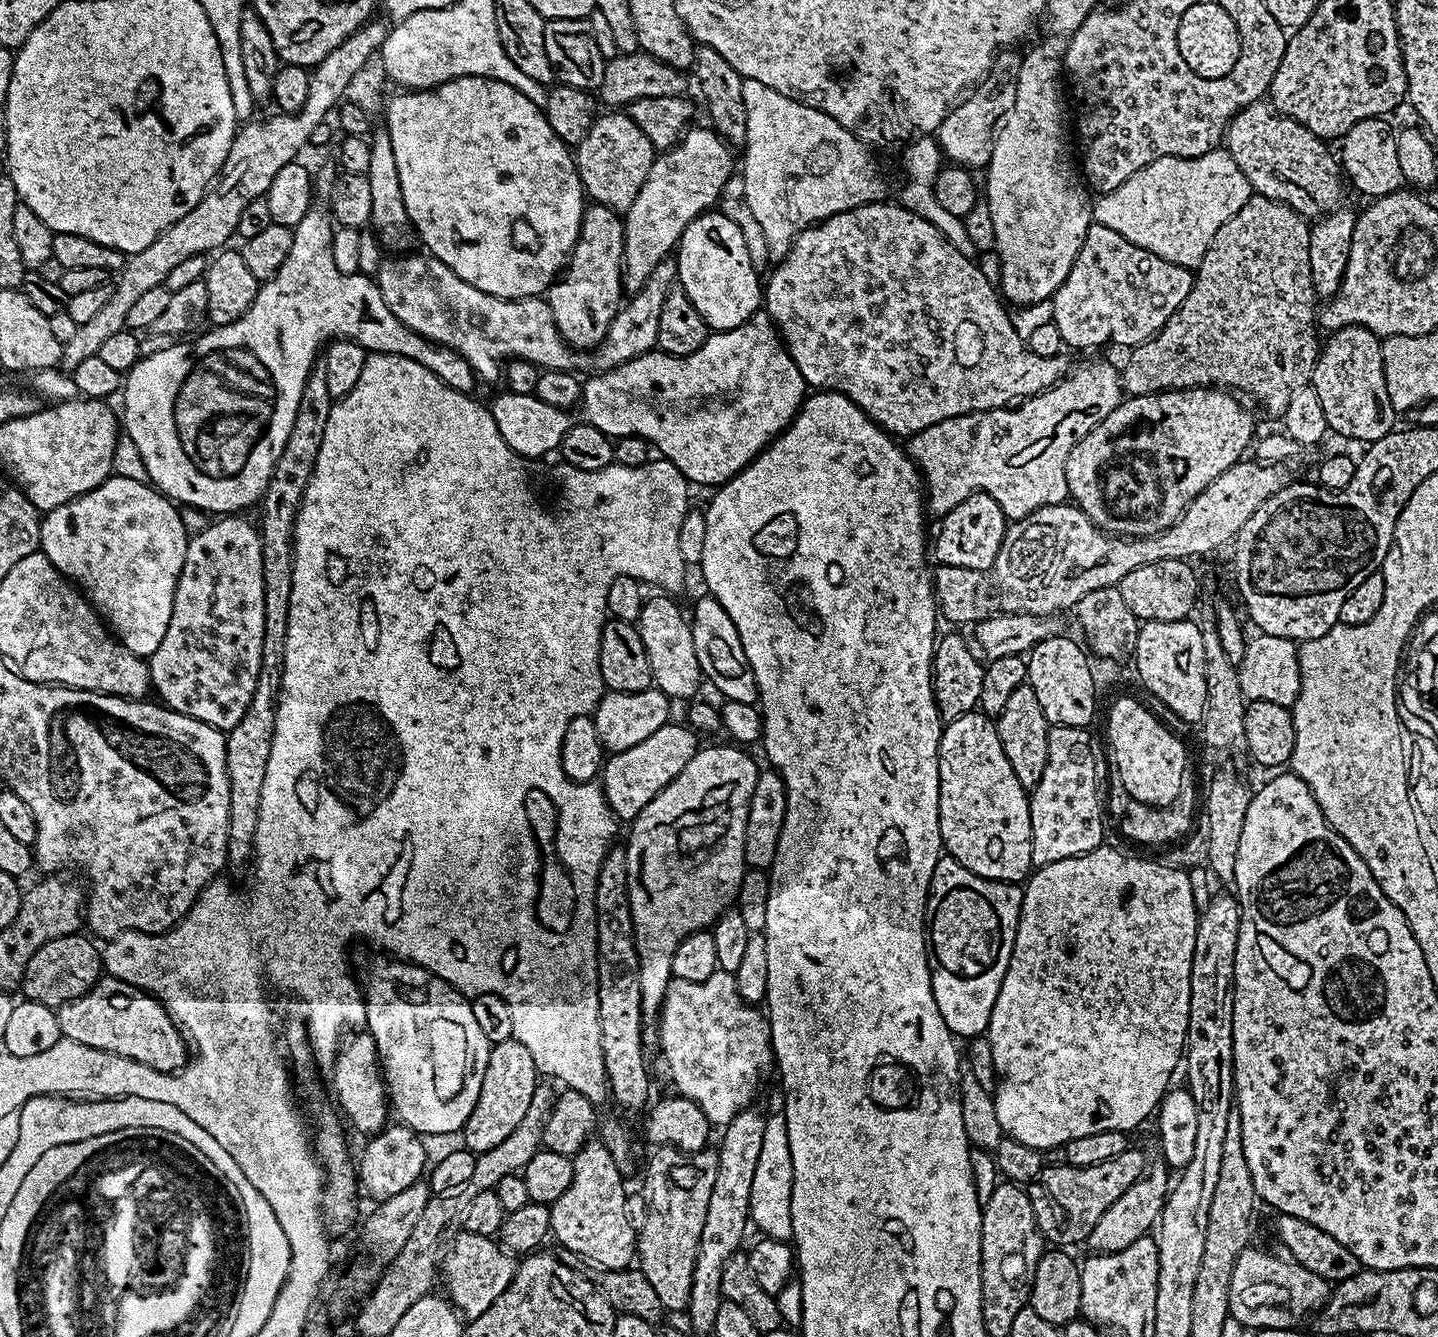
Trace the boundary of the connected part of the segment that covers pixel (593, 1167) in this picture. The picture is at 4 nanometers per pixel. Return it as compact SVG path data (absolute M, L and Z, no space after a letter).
M589 1139L572 1156L570 1186L551 1204L549 1222L555 1243L573 1251L589 1265L619 1270L637 1259L637 1229L628 1221L628 1200L624 1197L625 1177L621 1176L610 1150L599 1139Z

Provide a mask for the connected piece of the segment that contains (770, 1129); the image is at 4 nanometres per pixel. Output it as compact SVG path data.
M782 1114L776 1116L769 1115L766 1119L766 1134L762 1138L762 1154L758 1158L758 1166L754 1170L754 1186L750 1189L750 1210L748 1211L751 1223L754 1228L760 1231L761 1237L770 1240L792 1240L792 1219L790 1218L790 1198L792 1197L792 1187L794 1186L794 1162L790 1158L790 1134L786 1130L786 1118Z

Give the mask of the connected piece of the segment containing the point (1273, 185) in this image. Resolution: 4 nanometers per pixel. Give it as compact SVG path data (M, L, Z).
M1257 102L1236 113L1228 123L1222 144L1234 158L1234 162L1238 162L1238 170L1246 174L1252 191L1257 196L1282 202L1305 218L1327 216L1329 212L1336 211L1341 203L1340 195L1343 194L1346 184L1342 179L1342 168L1337 157L1328 153L1329 145L1310 130L1306 130L1306 126L1302 126L1294 118L1276 111L1271 103Z

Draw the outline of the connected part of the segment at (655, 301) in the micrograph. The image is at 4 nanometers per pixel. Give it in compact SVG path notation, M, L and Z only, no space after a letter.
M669 258L658 262L658 266L654 266L650 278L646 278L646 286L642 286L642 290L631 293L627 297L626 303L610 322L610 330L606 334L604 343L591 349L593 369L616 368L619 364L630 362L657 347L658 318L662 314L666 294L670 294L670 290L677 280L675 259Z

